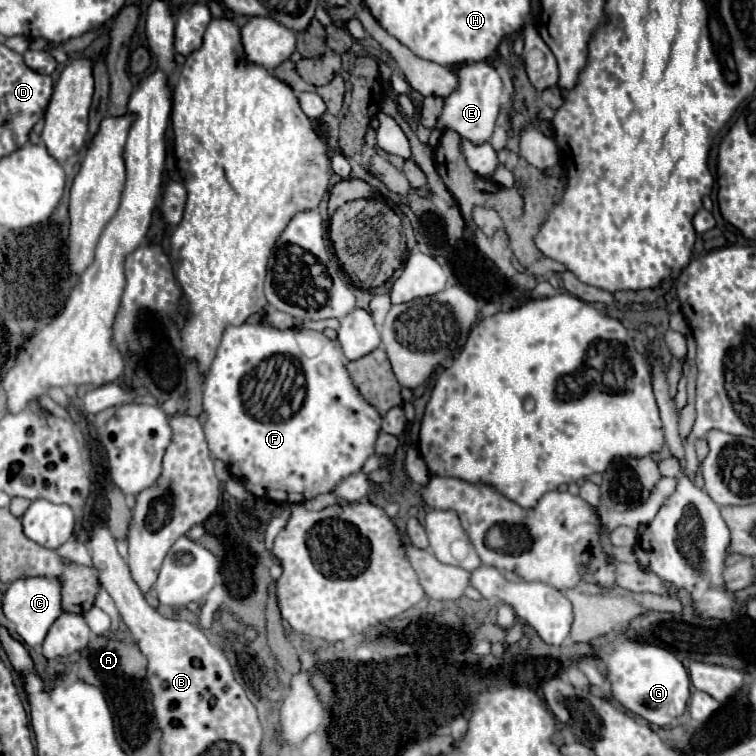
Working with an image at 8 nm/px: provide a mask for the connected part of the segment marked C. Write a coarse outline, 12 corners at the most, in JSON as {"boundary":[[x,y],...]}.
{"boundary":[[57,577],[15,579],[3,611],[27,647],[43,643],[61,609]]}

